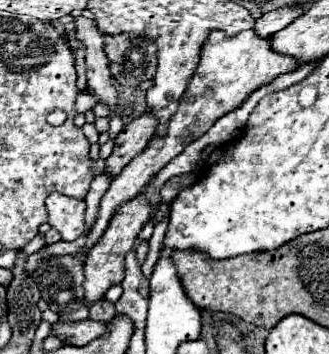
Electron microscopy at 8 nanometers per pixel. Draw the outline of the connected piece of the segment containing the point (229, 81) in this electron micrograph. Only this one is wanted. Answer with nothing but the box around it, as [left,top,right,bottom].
[80,31,298,255]

